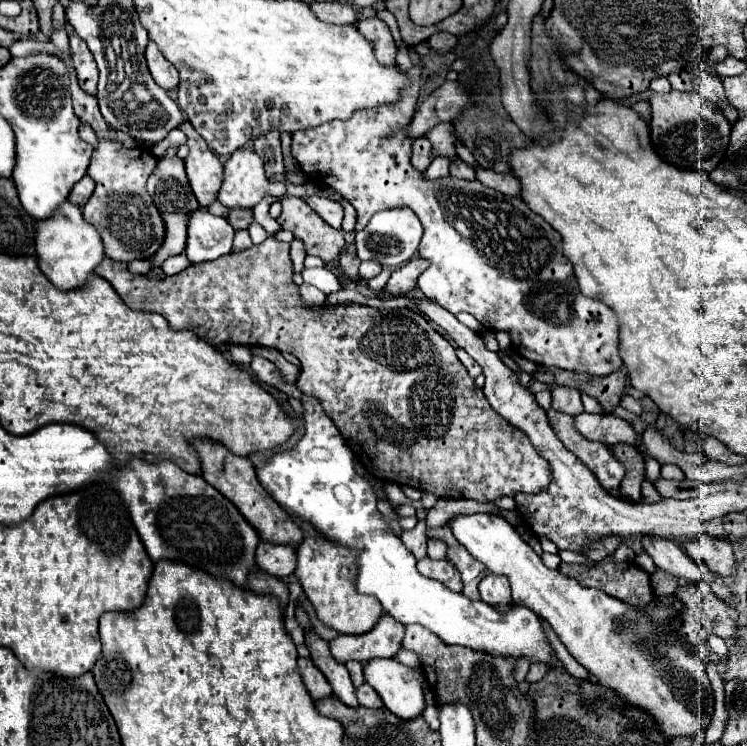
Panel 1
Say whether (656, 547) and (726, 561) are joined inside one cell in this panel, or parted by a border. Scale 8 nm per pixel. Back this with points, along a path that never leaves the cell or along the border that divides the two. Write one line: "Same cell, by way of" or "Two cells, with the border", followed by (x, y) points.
Two cells, with the border (683, 546), (687, 554), (697, 564), (705, 565), (705, 568), (714, 572), (716, 577)

